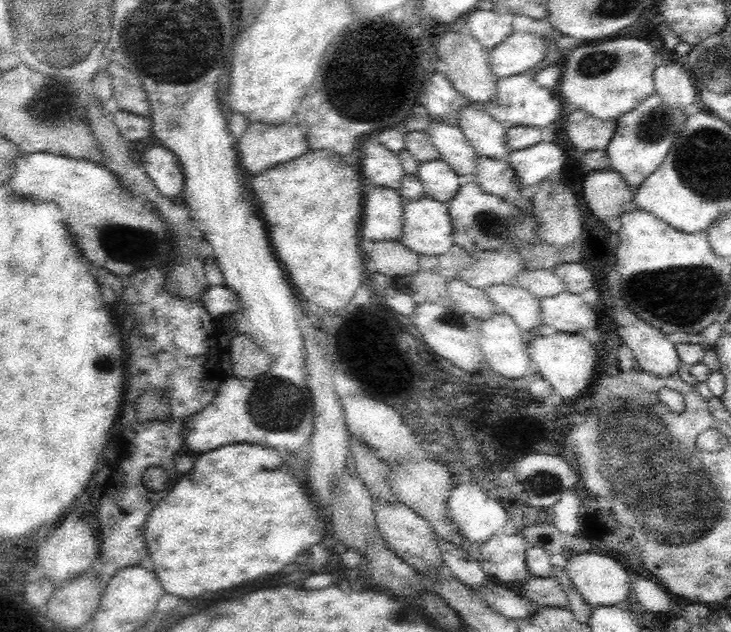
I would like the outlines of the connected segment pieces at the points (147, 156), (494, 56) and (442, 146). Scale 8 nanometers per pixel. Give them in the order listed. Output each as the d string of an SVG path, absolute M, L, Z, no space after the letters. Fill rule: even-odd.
M154 146L146 150L140 158L148 178L160 190L162 196L168 196L172 200L174 196L184 192L184 172L180 160L170 150L166 150L164 146Z
M514 32L506 38L506 42L498 44L490 50L490 66L492 72L504 80L516 74L522 74L542 62L546 54L544 38L538 38L528 32Z
M432 122L428 134L432 136L432 146L440 154L440 160L450 166L450 170L458 176L476 176L478 162L482 160L474 146L466 140L464 130L460 126L450 126L444 122Z

